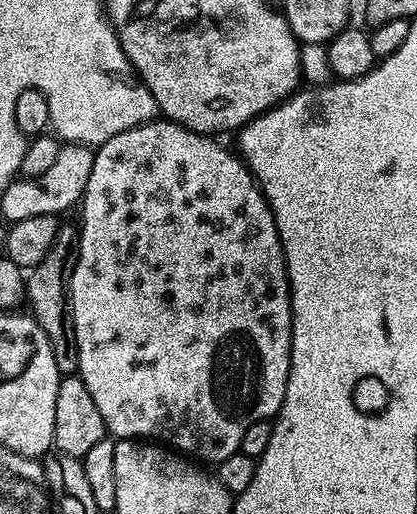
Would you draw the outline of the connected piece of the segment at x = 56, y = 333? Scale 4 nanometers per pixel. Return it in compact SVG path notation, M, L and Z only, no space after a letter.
M63 223L59 227L56 238L52 242L52 246L48 250L48 254L44 254L44 258L40 258L40 262L32 269L25 273L26 277L26 295L25 303L30 303L29 311L32 313L34 321L44 330L44 334L48 338L48 342L52 346L52 358L56 358L56 366L59 373L74 374L78 371L78 351L76 350L76 338L74 337L74 327L72 326L72 318L70 317L70 279L72 278L72 270L76 270L76 262L78 261L78 238L80 232L77 227L74 228L70 224Z

